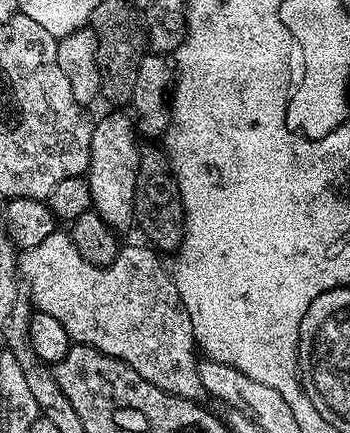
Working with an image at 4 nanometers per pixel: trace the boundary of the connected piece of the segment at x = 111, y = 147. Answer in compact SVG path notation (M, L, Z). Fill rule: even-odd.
M113 109L112 114L96 121L91 128L91 159L85 175L91 192L91 205L99 213L101 220L109 224L116 232L132 229L135 222L134 196L137 188L140 143L137 139L137 127L130 113Z

